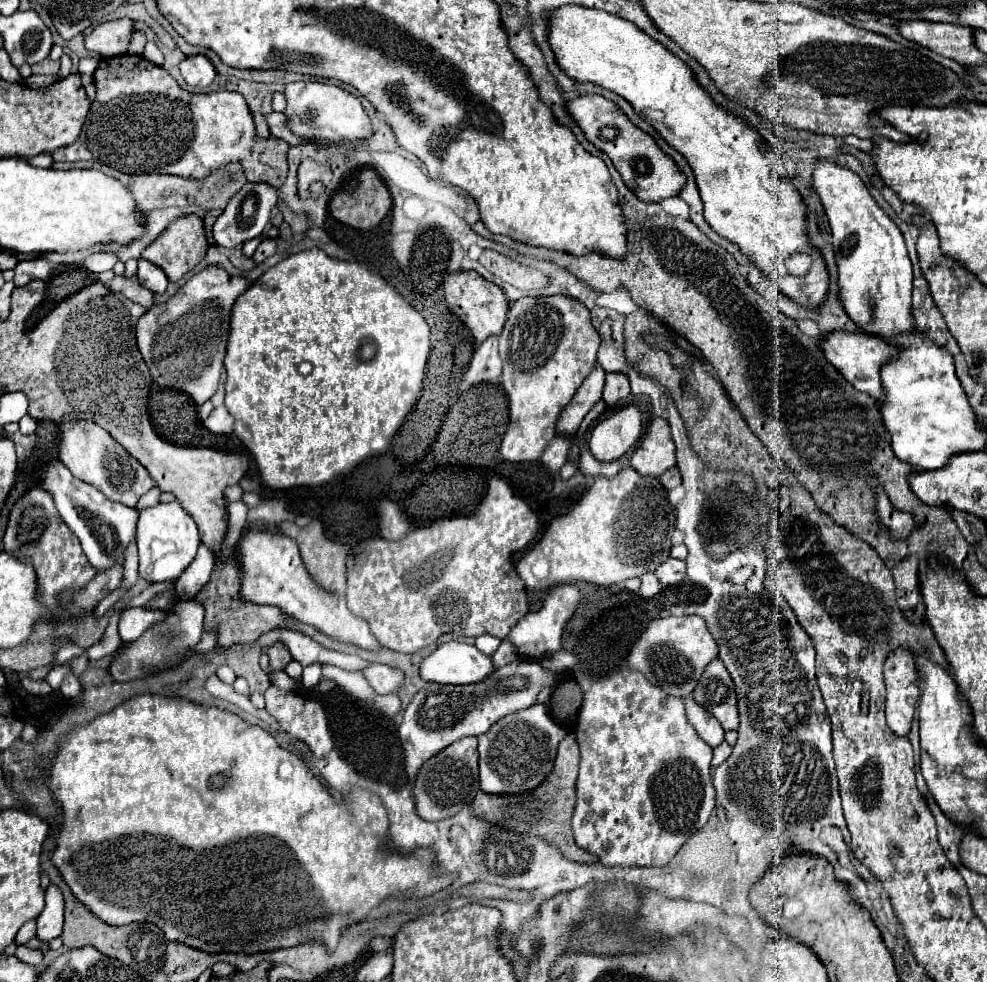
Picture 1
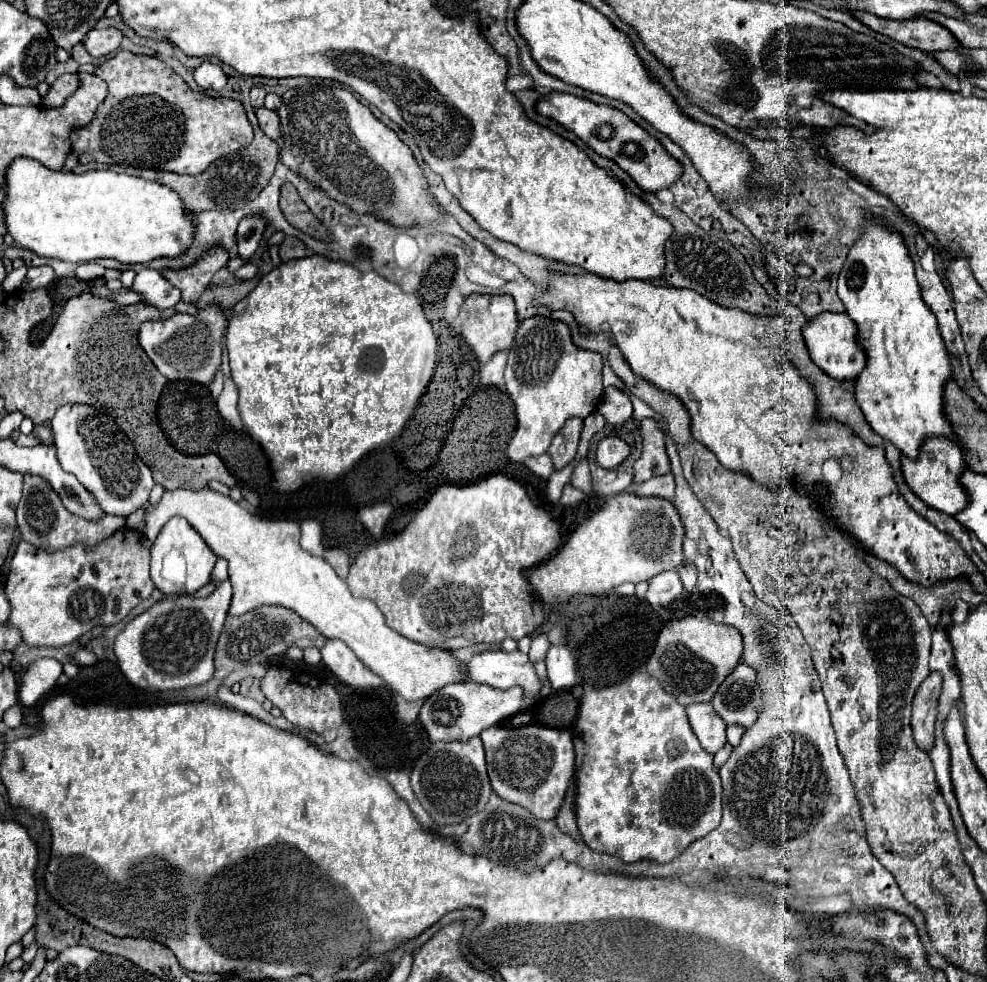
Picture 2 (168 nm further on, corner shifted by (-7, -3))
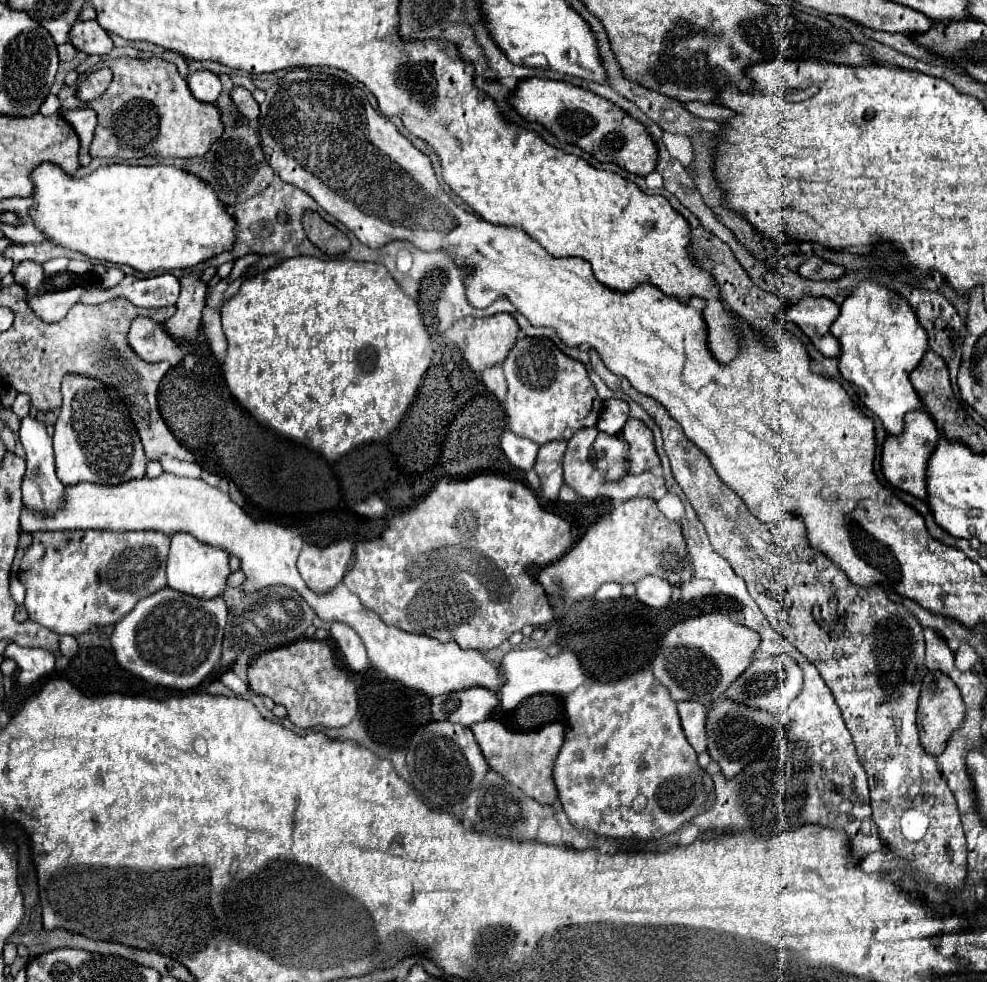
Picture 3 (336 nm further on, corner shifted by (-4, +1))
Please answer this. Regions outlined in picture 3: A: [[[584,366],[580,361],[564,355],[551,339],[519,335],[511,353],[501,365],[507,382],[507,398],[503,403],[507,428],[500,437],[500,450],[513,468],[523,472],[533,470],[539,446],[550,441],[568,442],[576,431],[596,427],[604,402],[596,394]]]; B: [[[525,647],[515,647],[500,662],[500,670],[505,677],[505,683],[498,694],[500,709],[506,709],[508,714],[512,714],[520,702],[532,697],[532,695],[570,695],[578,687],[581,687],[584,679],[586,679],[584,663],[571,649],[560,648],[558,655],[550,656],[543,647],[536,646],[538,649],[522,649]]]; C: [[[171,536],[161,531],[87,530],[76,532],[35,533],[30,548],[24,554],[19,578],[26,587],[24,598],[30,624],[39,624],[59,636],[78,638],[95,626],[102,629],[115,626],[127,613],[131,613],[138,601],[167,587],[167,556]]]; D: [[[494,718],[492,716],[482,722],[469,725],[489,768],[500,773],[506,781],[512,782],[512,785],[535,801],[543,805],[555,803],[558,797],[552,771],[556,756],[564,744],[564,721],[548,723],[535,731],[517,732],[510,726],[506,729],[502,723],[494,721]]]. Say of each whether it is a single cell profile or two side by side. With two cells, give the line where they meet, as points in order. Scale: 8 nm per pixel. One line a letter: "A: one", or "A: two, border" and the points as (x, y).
A: two, border (507, 428), (523, 436), (539, 445)
B: one
C: one
D: one

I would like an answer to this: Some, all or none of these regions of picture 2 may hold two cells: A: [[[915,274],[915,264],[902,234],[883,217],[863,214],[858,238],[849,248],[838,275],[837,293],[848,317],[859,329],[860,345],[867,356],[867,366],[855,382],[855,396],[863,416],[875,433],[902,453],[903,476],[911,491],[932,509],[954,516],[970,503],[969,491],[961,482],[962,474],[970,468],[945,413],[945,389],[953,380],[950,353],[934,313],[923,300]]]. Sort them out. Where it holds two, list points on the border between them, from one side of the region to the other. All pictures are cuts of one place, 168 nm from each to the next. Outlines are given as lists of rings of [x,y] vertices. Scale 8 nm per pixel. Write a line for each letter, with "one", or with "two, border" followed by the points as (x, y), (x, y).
A: two, border (955, 442), (934, 436), (921, 446), (916, 459), (911, 459), (906, 455), (902, 456)

